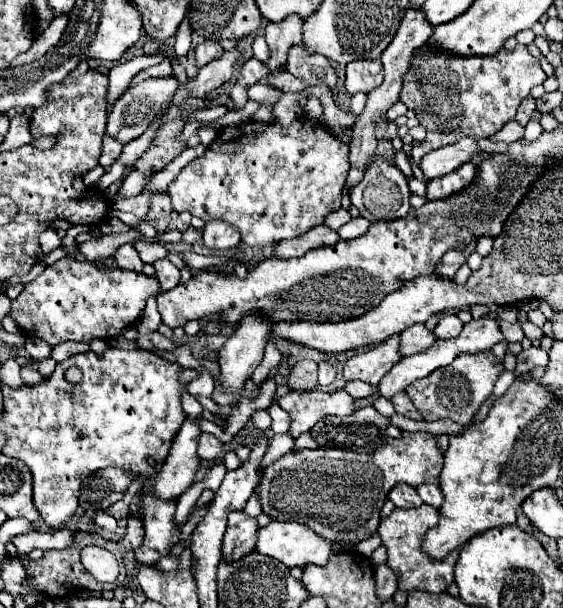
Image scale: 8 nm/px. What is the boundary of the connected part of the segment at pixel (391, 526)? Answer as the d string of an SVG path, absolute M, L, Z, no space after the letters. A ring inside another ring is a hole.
M422 504L420 508L396 508L390 516L382 518L380 526L378 526L378 534L382 538L382 546L386 546L388 552L388 568L392 568L394 572L398 572L398 590L404 592L412 592L412 590L422 590L422 592L446 592L446 588L454 582L454 564L458 560L460 550L452 552L446 560L438 562L428 558L422 550L420 550L420 542L424 538L424 534L436 526L438 522L438 510Z

